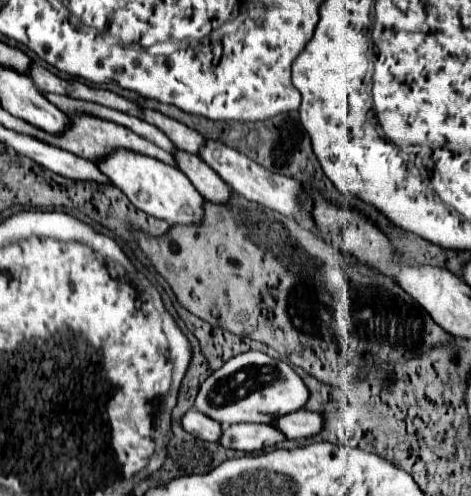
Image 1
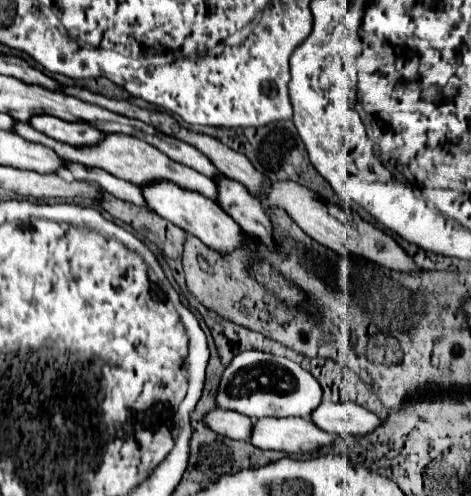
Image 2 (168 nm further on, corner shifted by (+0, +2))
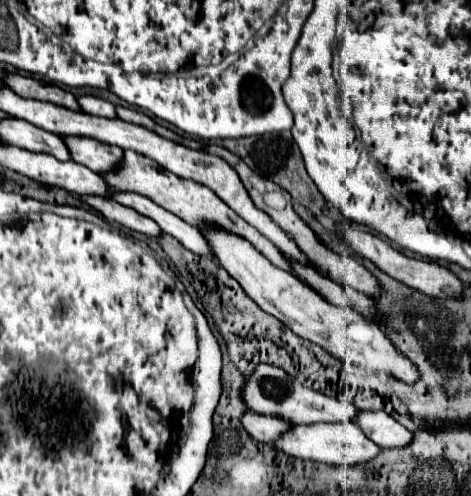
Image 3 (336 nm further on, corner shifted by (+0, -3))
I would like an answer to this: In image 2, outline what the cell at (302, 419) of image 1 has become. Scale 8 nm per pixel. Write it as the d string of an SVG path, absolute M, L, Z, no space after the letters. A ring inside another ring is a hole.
M321 402L311 414L311 422L323 432L337 434L369 434L379 426L379 418L355 402L327 404Z

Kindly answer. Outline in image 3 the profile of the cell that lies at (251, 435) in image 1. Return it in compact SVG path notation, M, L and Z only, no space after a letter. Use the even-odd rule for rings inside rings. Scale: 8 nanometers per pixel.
M313 423L313 425L297 425L289 433L285 433L279 441L275 441L275 447L287 455L299 457L299 459L311 459L319 463L329 465L341 465L351 467L357 463L367 463L375 459L383 449L375 445L355 423Z

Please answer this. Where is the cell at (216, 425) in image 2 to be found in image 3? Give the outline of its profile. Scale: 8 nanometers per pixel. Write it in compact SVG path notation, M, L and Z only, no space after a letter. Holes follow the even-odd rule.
M245 413L241 417L243 427L251 433L251 437L255 437L261 443L273 443L277 441L277 437L281 437L283 433L287 433L289 429L293 429L291 423L283 421L283 417L275 417L275 415L261 415L261 413Z

